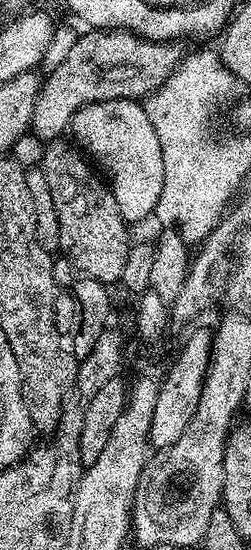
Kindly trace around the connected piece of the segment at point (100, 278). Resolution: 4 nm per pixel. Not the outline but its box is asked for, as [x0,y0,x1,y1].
[39,138,130,286]

